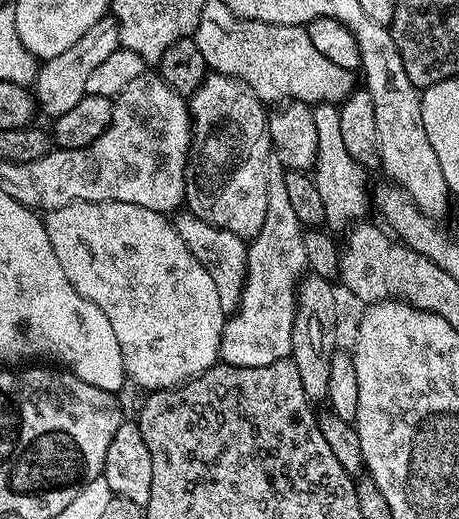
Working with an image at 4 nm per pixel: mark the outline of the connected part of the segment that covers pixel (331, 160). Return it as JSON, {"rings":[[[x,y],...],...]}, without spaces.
{"rings":[[[318,104],[313,108],[315,135],[319,142],[319,150],[311,169],[311,175],[323,202],[325,224],[330,229],[345,230],[358,223],[364,217],[361,215],[365,211],[370,211],[371,196],[367,188],[365,192],[365,176],[362,165],[356,164],[351,158],[351,154],[347,154],[347,146],[343,143],[343,134],[339,127],[340,113],[340,107],[335,104]]]}

